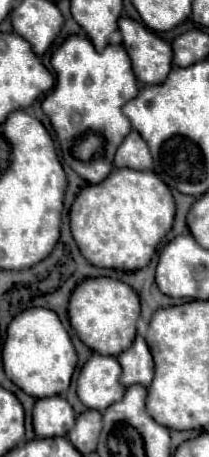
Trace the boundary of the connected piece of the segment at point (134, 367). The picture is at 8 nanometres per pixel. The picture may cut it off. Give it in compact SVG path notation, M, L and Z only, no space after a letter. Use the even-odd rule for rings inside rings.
M137 335L133 345L123 351L119 357L119 363L123 367L123 373L121 373L121 385L129 387L129 385L149 385L151 379L153 379L153 357L151 357L151 351L147 347L147 341Z

